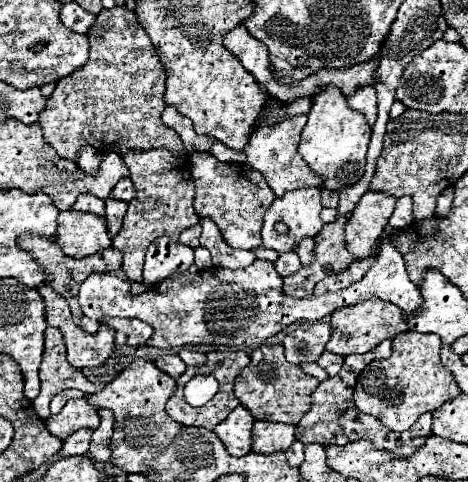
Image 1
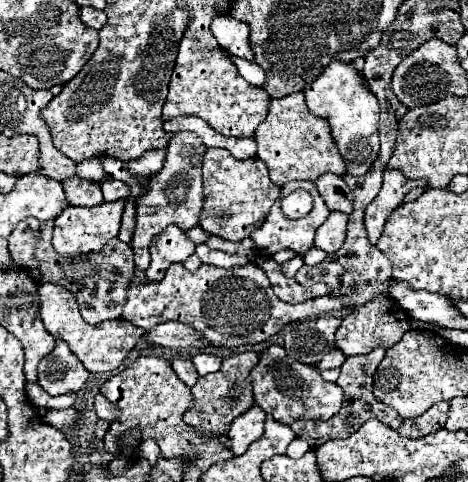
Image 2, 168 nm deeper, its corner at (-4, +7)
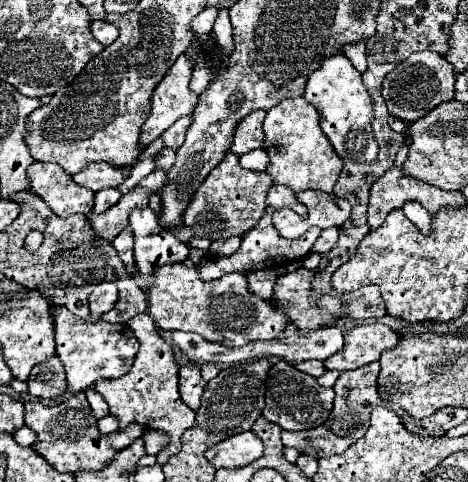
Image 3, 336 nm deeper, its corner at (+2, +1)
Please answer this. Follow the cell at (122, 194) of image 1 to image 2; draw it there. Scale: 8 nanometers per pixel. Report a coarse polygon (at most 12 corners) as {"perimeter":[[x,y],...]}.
{"perimeter":[[103,180],[105,202],[125,200],[129,186],[119,180]]}

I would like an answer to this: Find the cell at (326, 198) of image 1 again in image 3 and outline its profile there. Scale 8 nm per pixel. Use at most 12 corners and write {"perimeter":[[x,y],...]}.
{"perimeter":[[321,190],[299,200],[311,226],[343,226],[351,216],[349,200]]}

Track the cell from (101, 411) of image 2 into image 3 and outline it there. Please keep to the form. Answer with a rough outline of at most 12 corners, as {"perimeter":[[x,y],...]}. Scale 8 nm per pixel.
{"perimeter":[[87,388],[93,416],[97,420],[109,414],[109,406],[93,388]]}

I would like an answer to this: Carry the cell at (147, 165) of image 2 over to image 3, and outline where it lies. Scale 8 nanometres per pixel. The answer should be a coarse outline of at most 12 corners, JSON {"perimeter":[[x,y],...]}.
{"perimeter":[[163,148],[155,156],[157,170],[169,170],[175,162],[175,150]]}

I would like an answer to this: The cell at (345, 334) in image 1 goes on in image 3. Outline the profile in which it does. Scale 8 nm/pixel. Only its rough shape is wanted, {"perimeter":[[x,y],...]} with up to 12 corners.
{"perimeter":[[381,322],[343,332],[327,370],[355,370],[399,344]]}

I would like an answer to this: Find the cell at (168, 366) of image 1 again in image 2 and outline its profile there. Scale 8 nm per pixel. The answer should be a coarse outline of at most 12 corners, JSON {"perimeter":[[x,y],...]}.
{"perimeter":[[191,360],[171,362],[179,380],[189,388],[197,382],[199,372]]}

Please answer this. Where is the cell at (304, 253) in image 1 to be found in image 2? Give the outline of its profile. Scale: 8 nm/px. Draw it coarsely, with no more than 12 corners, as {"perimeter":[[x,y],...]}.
{"perimeter":[[317,247],[304,254],[304,264],[316,266],[328,254]]}

